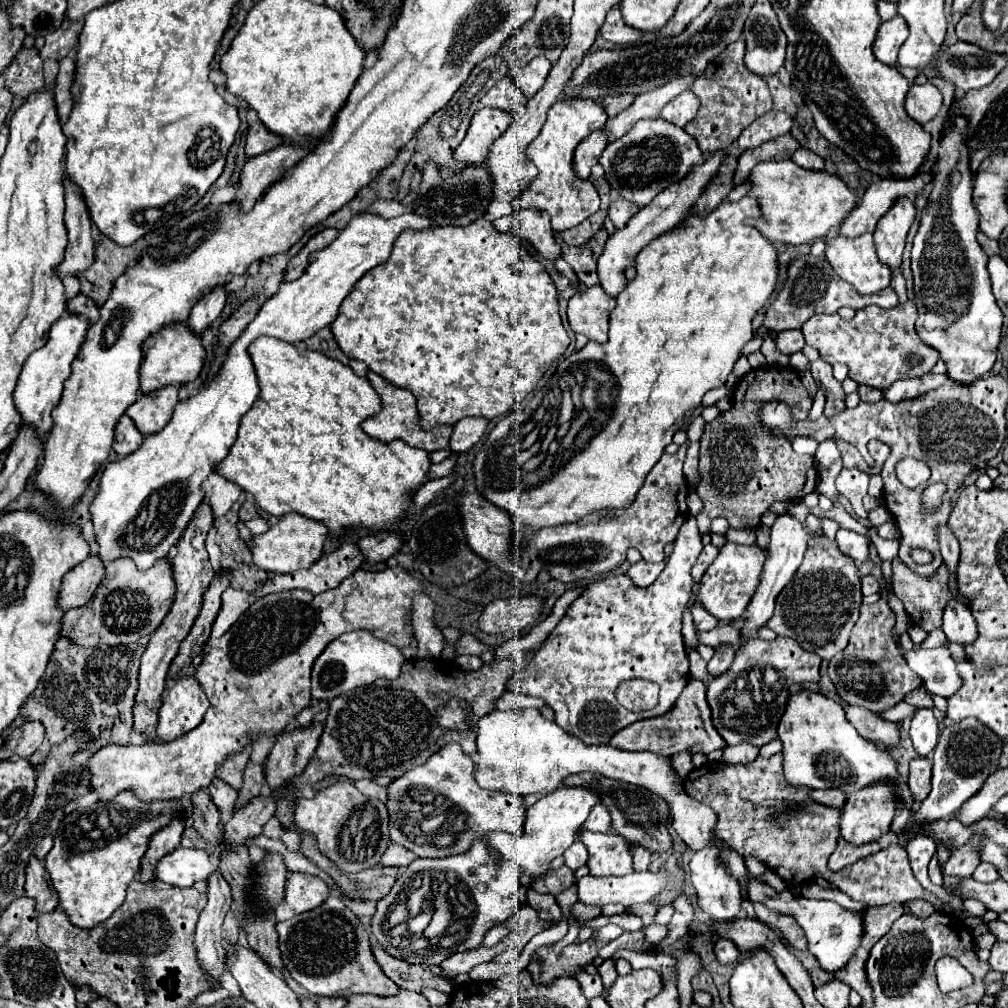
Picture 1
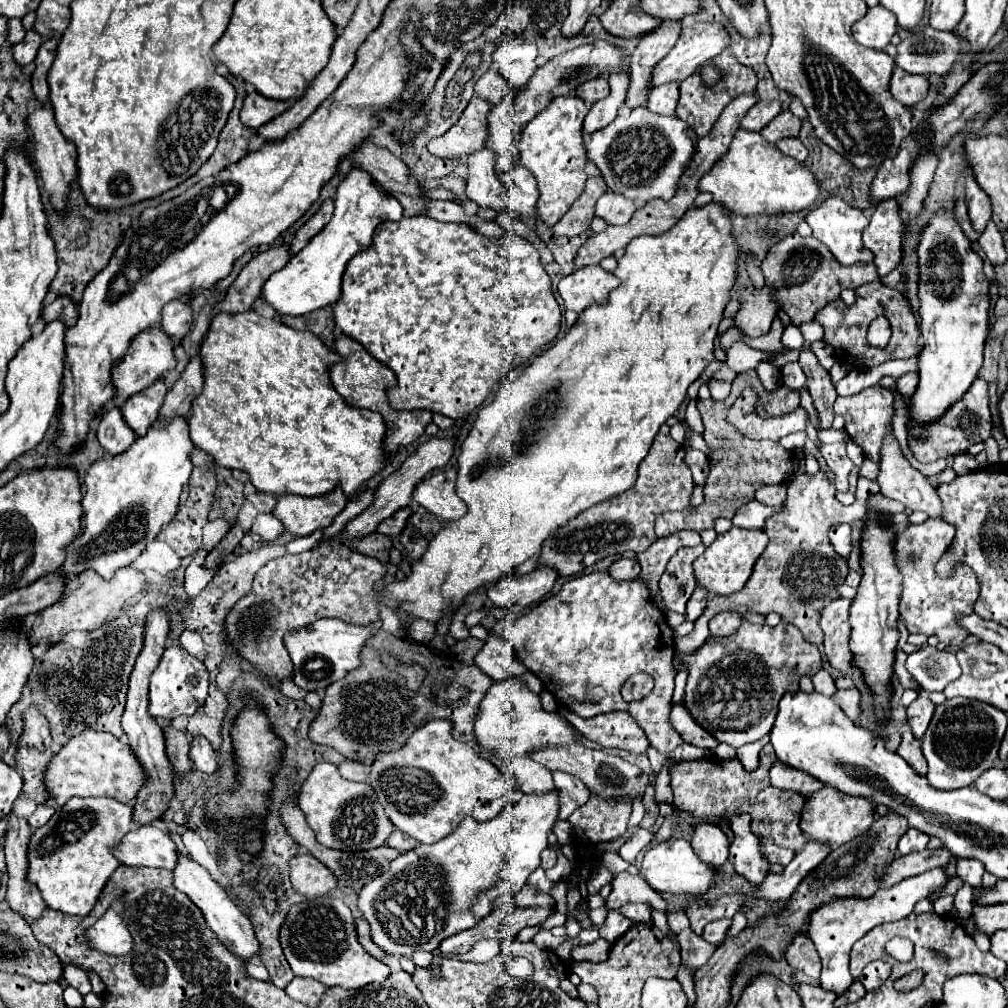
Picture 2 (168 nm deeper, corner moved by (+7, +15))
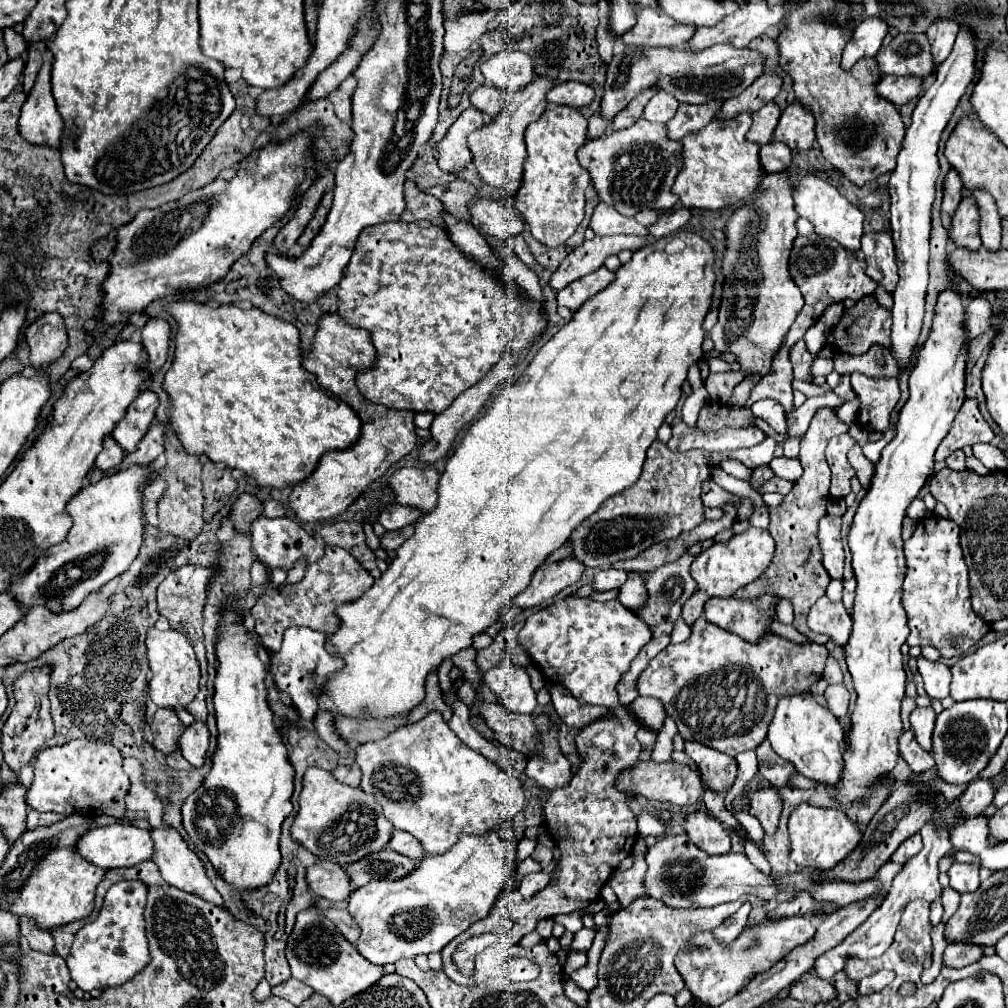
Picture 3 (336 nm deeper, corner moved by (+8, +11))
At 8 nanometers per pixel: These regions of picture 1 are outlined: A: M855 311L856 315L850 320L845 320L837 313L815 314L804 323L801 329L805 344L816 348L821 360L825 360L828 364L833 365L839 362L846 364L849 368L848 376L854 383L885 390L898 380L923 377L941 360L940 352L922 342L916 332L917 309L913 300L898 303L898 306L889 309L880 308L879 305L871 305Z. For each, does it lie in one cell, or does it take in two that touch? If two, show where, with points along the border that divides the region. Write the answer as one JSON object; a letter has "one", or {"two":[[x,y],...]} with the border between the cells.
{"A":"one"}

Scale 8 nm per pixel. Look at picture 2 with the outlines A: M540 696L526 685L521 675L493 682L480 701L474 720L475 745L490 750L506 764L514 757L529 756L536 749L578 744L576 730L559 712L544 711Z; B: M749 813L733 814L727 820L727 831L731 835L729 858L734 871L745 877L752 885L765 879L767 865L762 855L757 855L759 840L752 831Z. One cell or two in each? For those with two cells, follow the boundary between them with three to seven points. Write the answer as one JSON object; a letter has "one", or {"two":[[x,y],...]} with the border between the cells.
{"A":"one","B":"one"}

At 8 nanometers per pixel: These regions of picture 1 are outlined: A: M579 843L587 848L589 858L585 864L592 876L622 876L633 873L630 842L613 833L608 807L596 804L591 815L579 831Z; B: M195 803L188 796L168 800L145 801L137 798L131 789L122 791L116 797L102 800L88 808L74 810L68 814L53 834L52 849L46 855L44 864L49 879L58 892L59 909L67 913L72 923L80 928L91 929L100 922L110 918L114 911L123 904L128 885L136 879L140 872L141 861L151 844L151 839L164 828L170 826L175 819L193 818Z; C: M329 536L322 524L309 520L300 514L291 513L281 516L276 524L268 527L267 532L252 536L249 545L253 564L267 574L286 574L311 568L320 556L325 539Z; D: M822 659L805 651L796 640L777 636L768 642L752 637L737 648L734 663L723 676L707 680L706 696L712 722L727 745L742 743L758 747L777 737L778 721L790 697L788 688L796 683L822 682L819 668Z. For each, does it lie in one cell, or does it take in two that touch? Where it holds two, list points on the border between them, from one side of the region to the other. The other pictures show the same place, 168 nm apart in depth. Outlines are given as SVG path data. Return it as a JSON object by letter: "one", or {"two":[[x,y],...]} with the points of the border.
{"A":{"two":[[583,827],[592,831],[612,833]]},"B":"one","C":"one","D":"one"}

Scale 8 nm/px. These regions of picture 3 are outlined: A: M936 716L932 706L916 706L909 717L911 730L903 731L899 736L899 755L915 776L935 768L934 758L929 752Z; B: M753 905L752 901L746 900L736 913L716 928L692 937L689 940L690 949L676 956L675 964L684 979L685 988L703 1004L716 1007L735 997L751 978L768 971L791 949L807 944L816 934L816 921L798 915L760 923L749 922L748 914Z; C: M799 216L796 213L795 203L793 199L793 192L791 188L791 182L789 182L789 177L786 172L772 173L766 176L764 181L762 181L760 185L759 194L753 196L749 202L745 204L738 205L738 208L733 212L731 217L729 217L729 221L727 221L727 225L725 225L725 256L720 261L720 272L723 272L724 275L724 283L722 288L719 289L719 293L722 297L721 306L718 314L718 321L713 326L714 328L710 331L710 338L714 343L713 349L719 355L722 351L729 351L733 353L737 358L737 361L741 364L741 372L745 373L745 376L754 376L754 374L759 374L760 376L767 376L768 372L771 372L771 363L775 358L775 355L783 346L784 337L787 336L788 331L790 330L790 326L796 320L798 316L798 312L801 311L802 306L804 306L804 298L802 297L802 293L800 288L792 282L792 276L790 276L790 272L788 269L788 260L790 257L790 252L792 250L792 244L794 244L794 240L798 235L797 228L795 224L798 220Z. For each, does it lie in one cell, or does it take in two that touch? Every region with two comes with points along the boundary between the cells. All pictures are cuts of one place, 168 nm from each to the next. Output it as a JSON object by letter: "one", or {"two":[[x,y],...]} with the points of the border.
{"A":{"two":[[911,729],[913,737],[919,746],[928,752]]},"B":{"two":[[749,922],[734,939],[726,943],[721,943],[716,939],[710,930]]},"C":"one"}

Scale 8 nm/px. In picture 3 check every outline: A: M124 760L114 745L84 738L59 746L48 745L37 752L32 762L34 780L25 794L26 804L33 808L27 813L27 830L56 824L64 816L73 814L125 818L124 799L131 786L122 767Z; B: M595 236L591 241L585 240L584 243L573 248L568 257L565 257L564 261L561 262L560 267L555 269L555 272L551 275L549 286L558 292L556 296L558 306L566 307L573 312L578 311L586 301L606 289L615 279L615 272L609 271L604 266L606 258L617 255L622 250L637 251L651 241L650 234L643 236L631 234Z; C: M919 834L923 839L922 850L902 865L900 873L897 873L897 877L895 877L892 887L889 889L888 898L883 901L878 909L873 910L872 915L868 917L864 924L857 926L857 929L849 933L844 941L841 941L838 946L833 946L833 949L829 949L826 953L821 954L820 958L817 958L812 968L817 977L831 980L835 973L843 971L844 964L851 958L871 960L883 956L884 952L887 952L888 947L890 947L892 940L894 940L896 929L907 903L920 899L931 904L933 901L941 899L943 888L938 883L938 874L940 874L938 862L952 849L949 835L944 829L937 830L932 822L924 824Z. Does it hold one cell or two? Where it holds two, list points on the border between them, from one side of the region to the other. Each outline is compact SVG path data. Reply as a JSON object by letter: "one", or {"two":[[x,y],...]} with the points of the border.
{"A":{"two":[[33,810],[58,812],[65,815]]},"B":{"two":[[603,266],[572,280],[557,291]]},"C":"one"}

